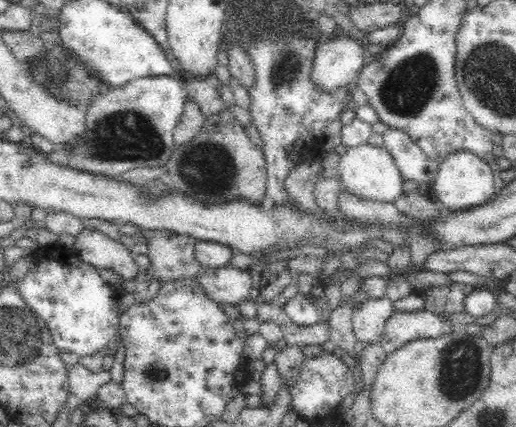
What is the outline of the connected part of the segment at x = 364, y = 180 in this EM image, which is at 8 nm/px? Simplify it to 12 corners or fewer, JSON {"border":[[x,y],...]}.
{"border":[[385,144],[340,156],[352,195],[394,203],[406,179]]}

